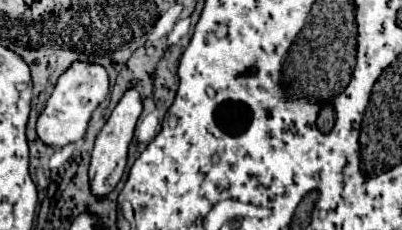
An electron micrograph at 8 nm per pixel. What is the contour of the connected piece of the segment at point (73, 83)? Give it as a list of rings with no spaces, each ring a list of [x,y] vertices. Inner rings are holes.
[[[73,63],[65,75],[55,85],[53,95],[49,97],[49,107],[37,119],[37,133],[43,143],[51,147],[65,147],[79,141],[85,131],[91,113],[109,93],[109,77],[101,65],[87,65],[87,63]]]

